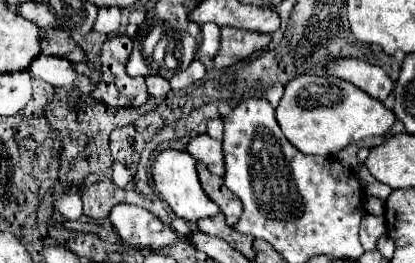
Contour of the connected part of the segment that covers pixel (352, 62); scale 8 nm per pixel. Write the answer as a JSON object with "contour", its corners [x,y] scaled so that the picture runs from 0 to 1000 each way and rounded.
{"contour":[[[817,221],[807,236],[793,236],[788,274],[798,289],[817,289],[846,319],[860,319],[875,350],[918,388],[928,388],[947,342],[947,312],[923,259],[860,221]]]}

